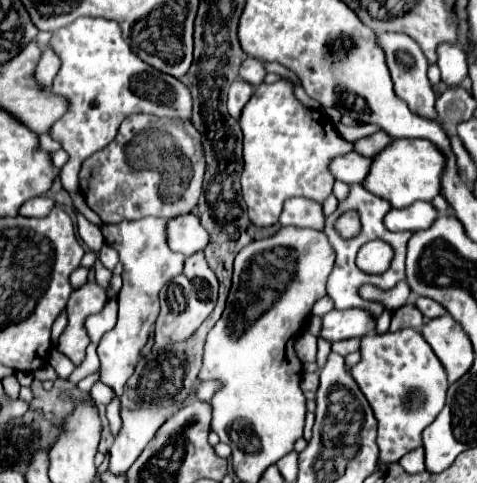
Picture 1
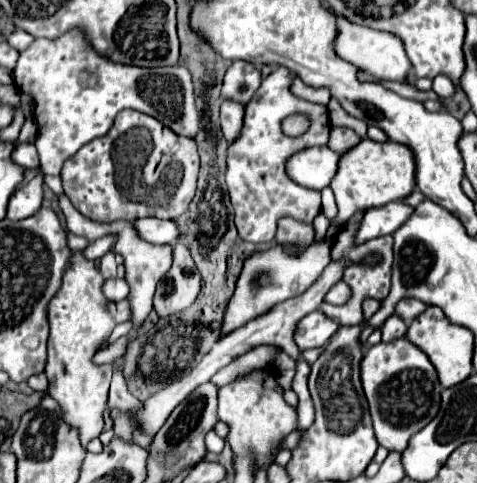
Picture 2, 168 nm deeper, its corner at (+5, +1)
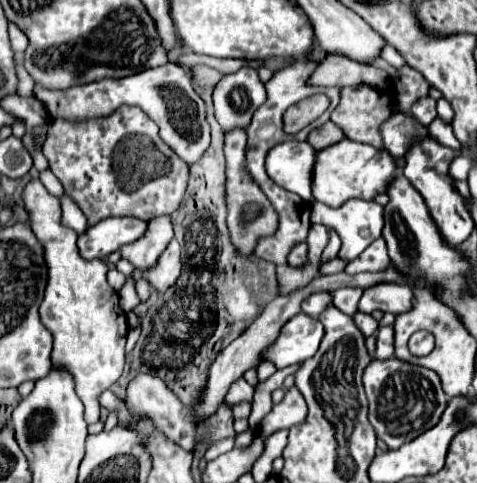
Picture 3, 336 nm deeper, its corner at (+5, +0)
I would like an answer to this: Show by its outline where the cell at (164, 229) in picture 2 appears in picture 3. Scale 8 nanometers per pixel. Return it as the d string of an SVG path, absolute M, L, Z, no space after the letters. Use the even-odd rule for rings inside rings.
M108 217L78 235L78 249L84 259L106 259L122 245L136 241L146 231L146 223L134 217Z

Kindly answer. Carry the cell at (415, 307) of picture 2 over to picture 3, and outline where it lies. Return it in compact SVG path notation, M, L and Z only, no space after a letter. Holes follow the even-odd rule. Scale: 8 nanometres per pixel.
M378 283L364 289L358 301L358 311L372 313L374 309L390 311L392 315L404 313L412 307L412 289L406 283Z

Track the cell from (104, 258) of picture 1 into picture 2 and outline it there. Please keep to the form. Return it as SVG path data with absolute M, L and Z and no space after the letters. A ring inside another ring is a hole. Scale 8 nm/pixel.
M106 252L106 256L100 258L100 272L104 278L114 278L116 276L116 262L114 262L114 252Z

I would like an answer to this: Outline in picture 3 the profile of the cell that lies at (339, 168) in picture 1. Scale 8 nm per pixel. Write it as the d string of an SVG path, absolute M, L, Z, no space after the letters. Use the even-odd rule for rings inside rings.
M284 141L274 145L266 155L266 173L276 185L296 193L306 203L312 203L312 169L316 151L308 143Z

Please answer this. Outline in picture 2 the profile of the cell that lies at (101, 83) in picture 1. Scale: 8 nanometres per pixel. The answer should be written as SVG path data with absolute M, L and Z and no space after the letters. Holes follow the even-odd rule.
M74 28L66 36L58 36L58 40L42 40L36 38L30 48L20 52L18 64L14 68L14 82L20 90L30 92L34 96L34 118L38 124L36 150L40 154L40 166L44 174L60 176L64 160L74 156L78 148L86 146L90 140L102 138L114 124L114 118L124 108L134 108L138 112L150 114L168 128L172 128L180 136L194 138L200 128L200 116L194 104L194 88L190 80L190 72L184 66L166 66L166 68L138 68L130 64L114 64L114 60L106 60L106 56L98 56L90 44L86 44L86 36L82 36L82 28Z

